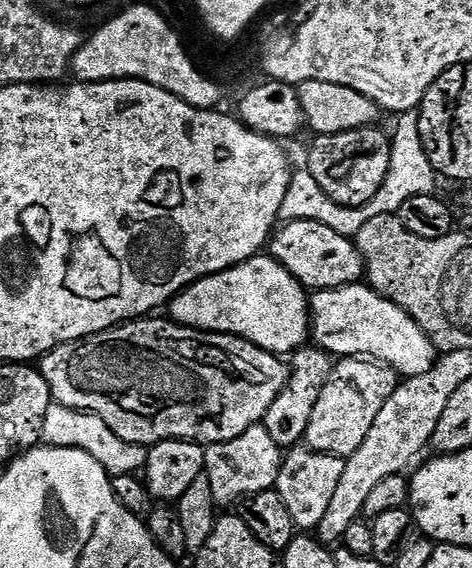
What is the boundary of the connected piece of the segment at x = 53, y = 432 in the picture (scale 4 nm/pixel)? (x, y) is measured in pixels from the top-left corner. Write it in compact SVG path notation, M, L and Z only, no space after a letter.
M51 403L48 414L44 414L41 443L51 448L84 450L84 454L92 454L92 458L96 458L96 462L100 462L111 477L138 474L146 467L147 445L124 442L124 438L116 435L99 416L66 408L63 404Z

